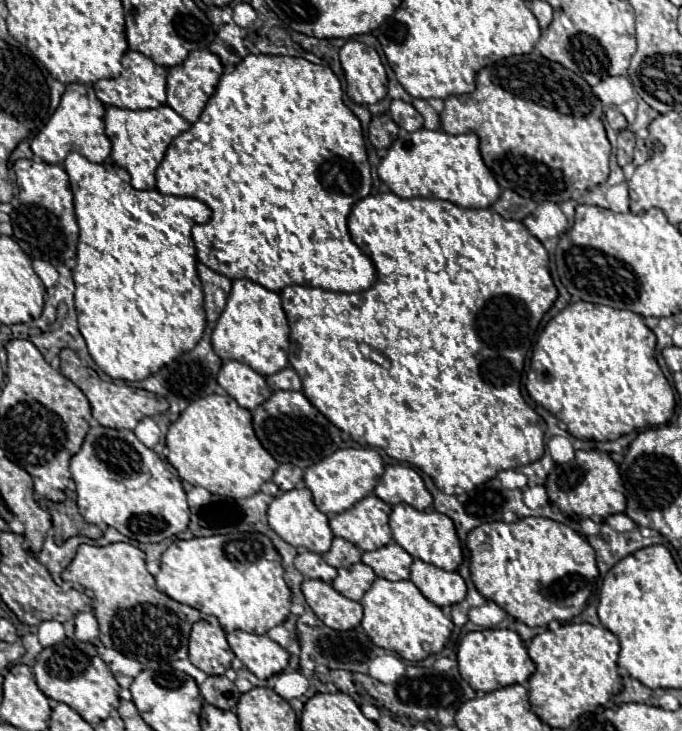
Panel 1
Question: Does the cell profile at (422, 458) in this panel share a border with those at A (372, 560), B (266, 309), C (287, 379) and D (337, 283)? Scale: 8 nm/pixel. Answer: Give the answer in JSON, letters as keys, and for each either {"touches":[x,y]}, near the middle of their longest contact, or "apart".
{"A":"apart","B":{"touches":[287,326]},"C":{"touches":[297,375]},"D":{"touches":[357,246]}}

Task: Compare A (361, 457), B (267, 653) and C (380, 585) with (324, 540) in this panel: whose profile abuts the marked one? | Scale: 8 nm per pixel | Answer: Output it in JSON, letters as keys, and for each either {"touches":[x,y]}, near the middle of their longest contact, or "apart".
{"A":{"touches":[313,501]},"B":"apart","C":"apart"}

